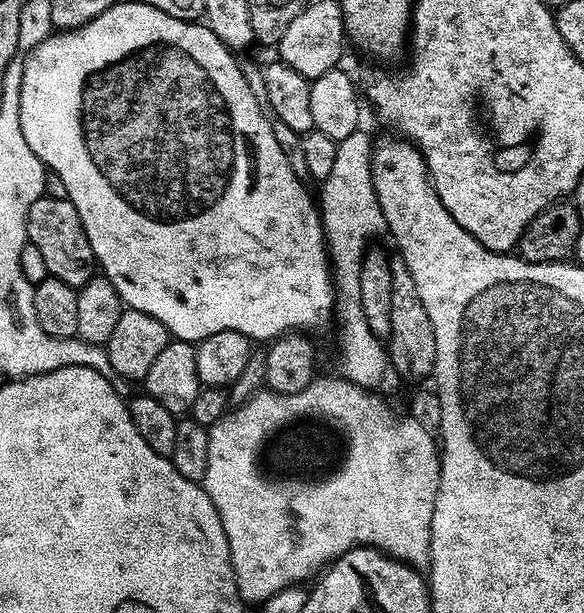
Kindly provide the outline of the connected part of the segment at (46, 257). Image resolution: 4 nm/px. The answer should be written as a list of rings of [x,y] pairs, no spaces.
[[[39,198],[30,204],[28,213],[28,240],[31,249],[40,253],[40,262],[53,278],[62,280],[62,284],[74,287],[86,285],[97,273],[98,263],[90,248],[90,240],[86,240],[86,232],[82,228],[82,220],[68,199]]]

